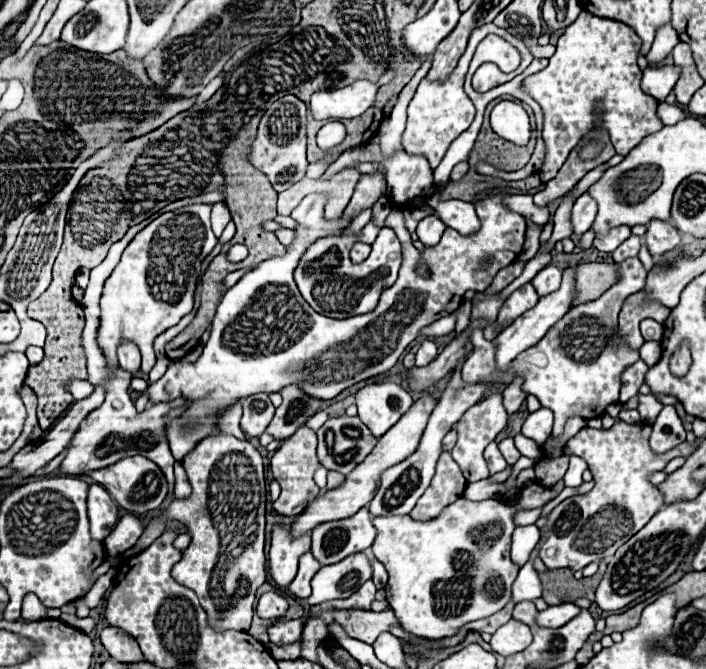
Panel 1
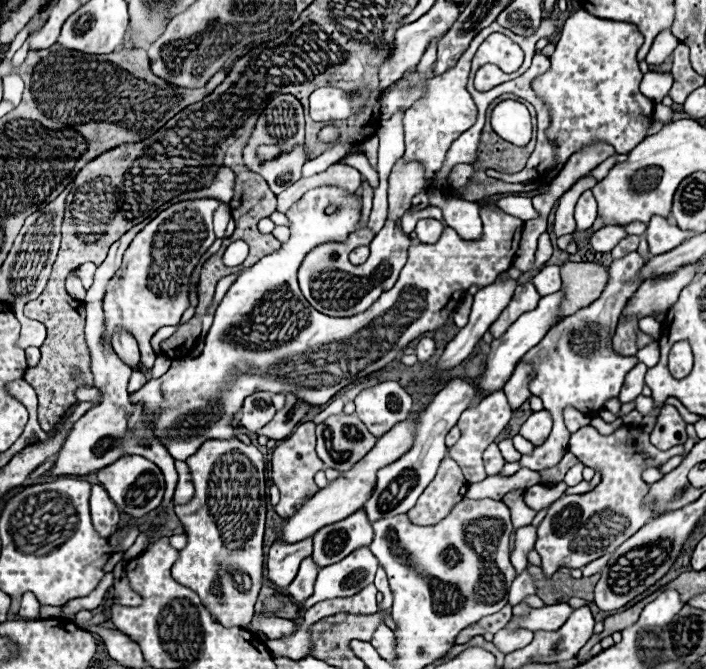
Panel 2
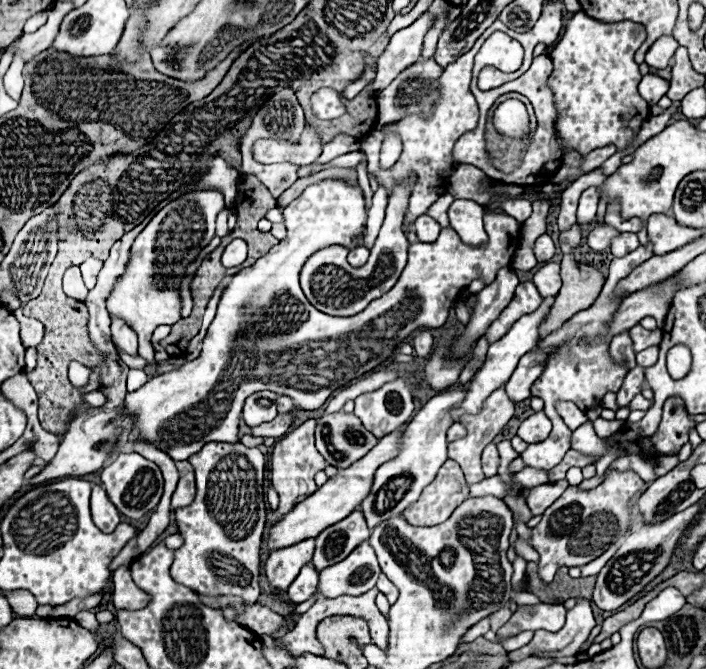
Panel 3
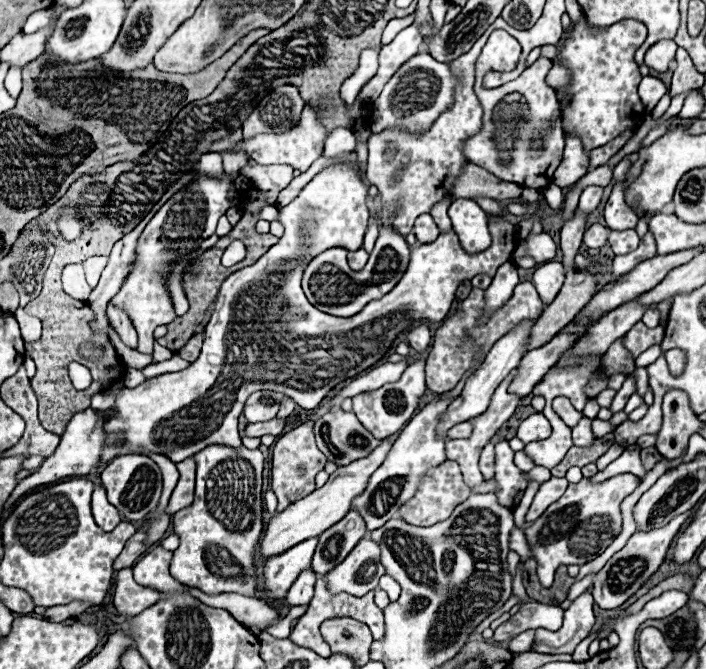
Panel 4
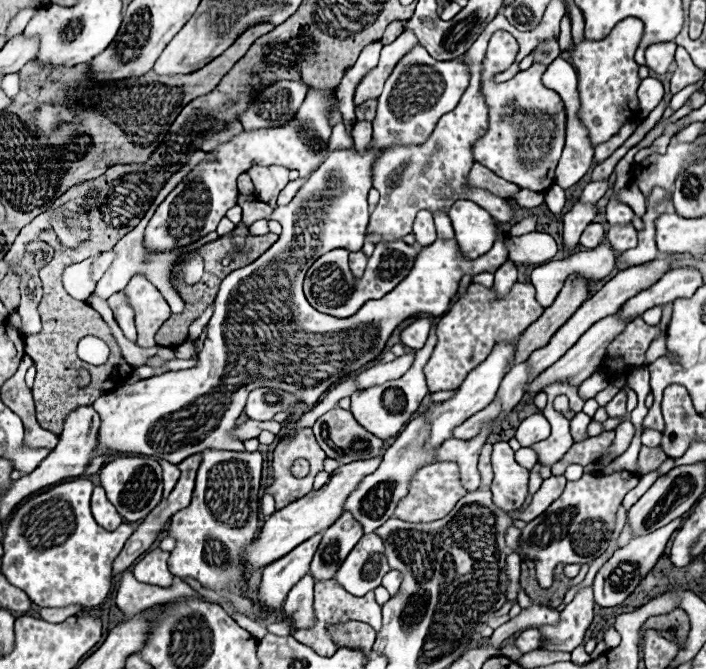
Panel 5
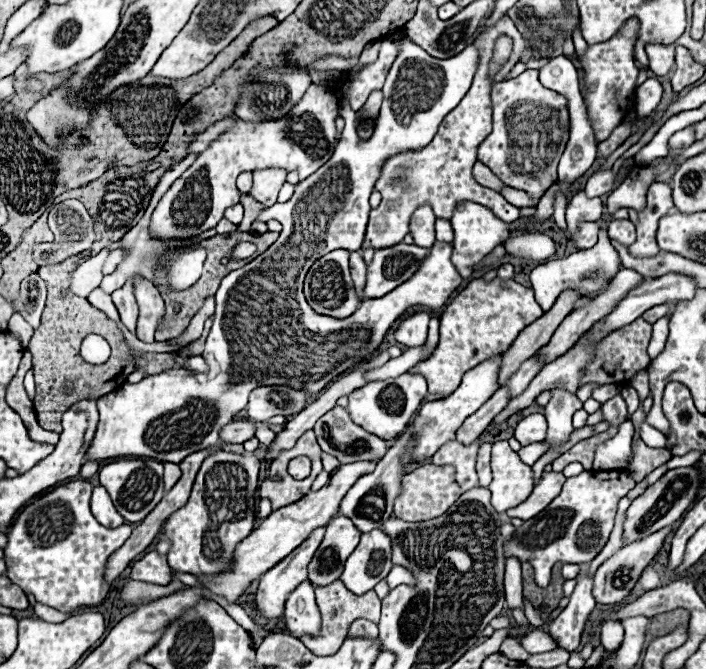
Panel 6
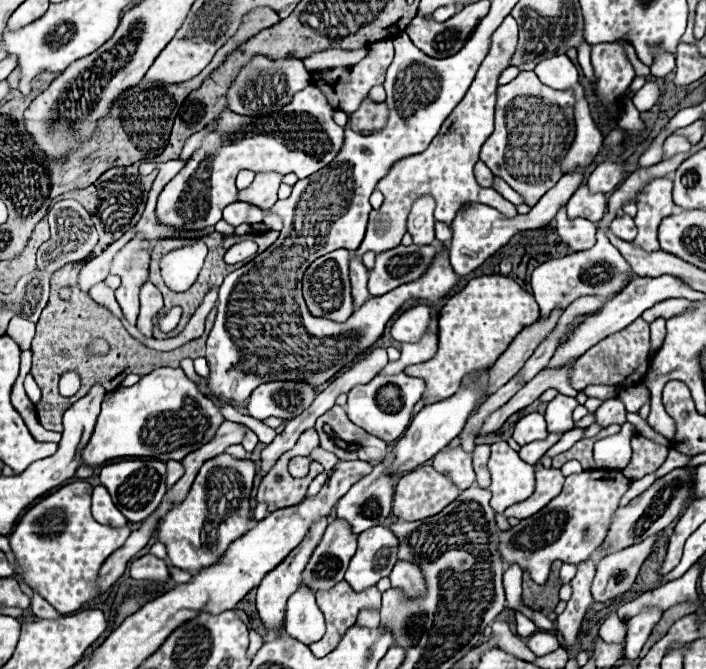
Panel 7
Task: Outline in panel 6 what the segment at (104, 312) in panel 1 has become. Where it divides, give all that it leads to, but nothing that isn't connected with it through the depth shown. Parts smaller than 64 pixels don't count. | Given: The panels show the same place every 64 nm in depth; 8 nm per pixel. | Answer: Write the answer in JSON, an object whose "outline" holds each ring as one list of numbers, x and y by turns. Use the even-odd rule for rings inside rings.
{"outline":[[312,84,296,108,272,122,248,124,236,118,236,126,214,140,198,160,170,186,164,198,158,202,152,220,150,234,156,240,170,242,182,238,194,238,222,220,224,210,238,204,240,192,236,188,236,176,240,172,254,171,254,168,284,168,288,172,296,170,300,178,308,178,316,168,328,162,336,148,336,102,328,88],[144,278,134,280,134,296,136,296,138,310,140,310,136,336,142,342,152,342,154,332,166,314,166,304,160,292,156,290,156,286]]}

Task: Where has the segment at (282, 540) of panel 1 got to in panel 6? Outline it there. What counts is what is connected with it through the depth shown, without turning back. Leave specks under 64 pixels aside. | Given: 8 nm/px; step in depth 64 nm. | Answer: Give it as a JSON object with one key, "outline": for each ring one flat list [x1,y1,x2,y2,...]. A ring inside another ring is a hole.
{"outline":[[316,528,304,544,292,550,280,564,272,566,260,576,260,586,256,592,256,604,264,618,280,618,284,614,284,600,300,580,308,578,308,562,312,560,316,548,320,546,324,528]]}

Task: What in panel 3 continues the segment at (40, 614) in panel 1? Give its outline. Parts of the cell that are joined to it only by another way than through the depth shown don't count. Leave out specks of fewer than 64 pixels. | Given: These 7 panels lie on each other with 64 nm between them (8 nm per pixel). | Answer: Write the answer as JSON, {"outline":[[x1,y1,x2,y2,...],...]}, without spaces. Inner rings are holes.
{"outline":[[26,590,24,592,10,592,8,602,10,602,12,610,22,618,32,618,36,612,36,606,38,606,36,598]]}

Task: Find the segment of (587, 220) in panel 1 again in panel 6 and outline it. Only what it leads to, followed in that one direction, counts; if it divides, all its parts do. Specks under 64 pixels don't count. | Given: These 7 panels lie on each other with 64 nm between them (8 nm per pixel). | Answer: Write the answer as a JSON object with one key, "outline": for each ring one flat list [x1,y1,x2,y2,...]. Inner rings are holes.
{"outline":[[606,170,606,172,596,172,588,178,588,184,584,188,586,196,588,198,598,198,598,196,604,196,608,194,612,188,614,188,614,172,612,170]]}

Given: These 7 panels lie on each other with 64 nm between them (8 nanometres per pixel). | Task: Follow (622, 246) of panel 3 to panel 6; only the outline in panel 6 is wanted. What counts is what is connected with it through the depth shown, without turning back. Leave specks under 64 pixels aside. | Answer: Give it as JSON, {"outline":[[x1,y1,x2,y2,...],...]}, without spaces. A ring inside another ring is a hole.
{"outline":[[612,220,608,226,608,236,622,246,630,246,636,242,636,228,630,220]]}

